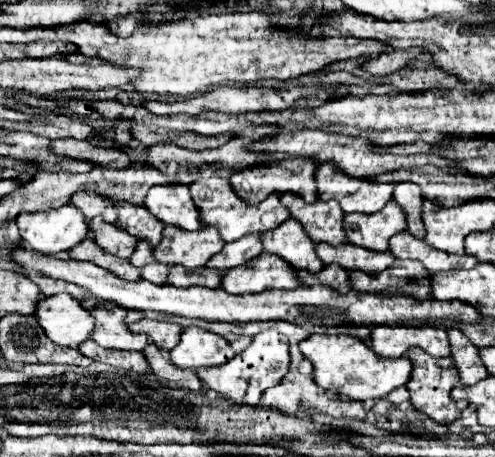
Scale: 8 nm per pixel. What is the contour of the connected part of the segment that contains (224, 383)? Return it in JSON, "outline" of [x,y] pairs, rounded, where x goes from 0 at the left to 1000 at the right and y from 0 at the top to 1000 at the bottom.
{"outline":[[[537,722],[513,735],[513,748],[485,775],[469,783],[469,792],[457,792],[453,801],[428,801],[428,805],[404,805],[396,810],[400,827],[428,853],[440,853],[453,871],[477,880],[477,884],[505,884],[517,888],[525,875],[525,862],[549,845],[558,845],[586,810],[586,766],[582,748],[558,726]]]}

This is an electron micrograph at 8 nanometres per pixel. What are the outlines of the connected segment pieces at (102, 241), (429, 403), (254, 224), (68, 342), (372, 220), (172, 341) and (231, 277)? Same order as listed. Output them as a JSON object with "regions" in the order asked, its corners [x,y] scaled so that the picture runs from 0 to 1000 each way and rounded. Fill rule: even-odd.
{"regions":[[[[206,477],[182,481],[182,521],[202,543],[210,543],[222,556],[234,556],[238,565],[263,565],[279,525],[267,521],[263,512],[251,512],[251,503],[234,503],[230,490],[210,486]]],[[[844,757],[824,766],[820,779],[828,783],[828,792],[836,801],[836,810],[828,818],[828,832],[820,840],[820,849],[828,858],[828,880],[836,884],[836,893],[857,902],[861,910],[881,919],[885,928],[917,923],[945,884],[941,880],[921,880],[921,875],[909,871],[909,853],[929,836],[929,827],[921,827],[921,805],[913,801],[909,779],[905,783],[873,783],[865,770],[848,766]]],[[[432,385],[432,389],[404,389],[392,403],[384,403],[384,420],[388,433],[396,442],[396,451],[404,455],[404,473],[408,473],[408,490],[416,495],[436,495],[444,503],[444,516],[453,521],[453,530],[473,530],[481,521],[489,521],[493,512],[505,508],[537,508],[549,503],[558,495],[566,495],[586,468],[582,460],[574,460],[574,446],[566,442],[566,425],[549,420],[537,438],[521,442],[517,451],[493,442],[465,407],[465,398],[457,389]]],[[[113,643],[85,652],[73,678],[77,705],[93,735],[133,761],[158,761],[190,722],[190,696],[162,656],[141,643]]],[[[800,438],[784,442],[784,451],[760,468],[719,468],[719,477],[715,468],[695,473],[703,530],[747,547],[784,547],[784,521],[820,503],[820,490],[816,460]]],[[[283,700],[259,713],[267,726],[287,726],[303,735],[303,748],[311,748],[327,766],[347,766],[360,757],[368,713],[347,709],[347,705],[327,705],[327,700]]],[[[525,556],[493,582],[453,595],[448,630],[461,643],[509,643],[533,635],[590,635],[610,626],[598,591],[558,556]]]]}

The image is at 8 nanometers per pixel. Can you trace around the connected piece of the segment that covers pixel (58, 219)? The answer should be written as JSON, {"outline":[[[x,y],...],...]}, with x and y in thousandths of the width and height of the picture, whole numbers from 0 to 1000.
{"outline":[[[145,446],[93,464],[40,468],[32,490],[48,538],[85,556],[141,547],[178,521],[178,481]]]}

